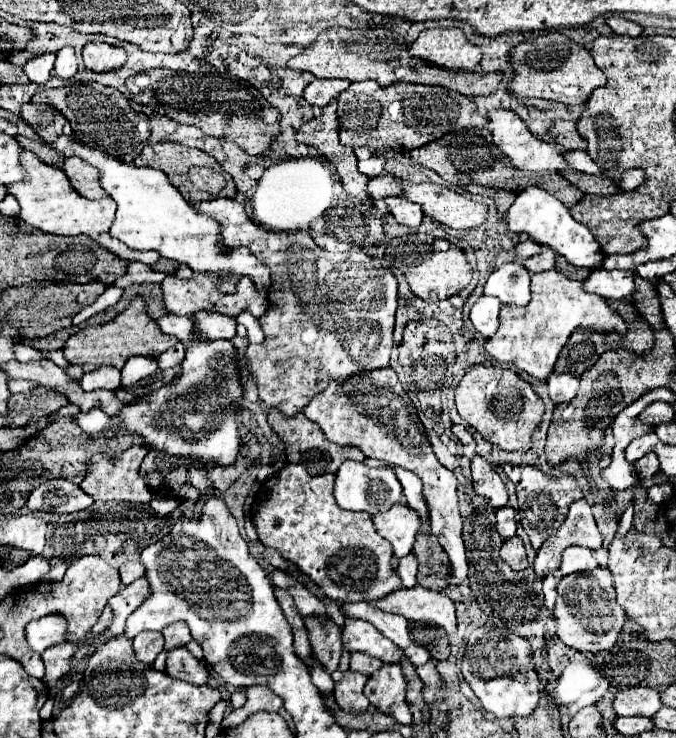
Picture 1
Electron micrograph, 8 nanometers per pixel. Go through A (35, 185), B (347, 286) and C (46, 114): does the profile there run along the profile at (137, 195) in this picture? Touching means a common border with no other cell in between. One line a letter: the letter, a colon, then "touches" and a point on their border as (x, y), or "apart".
A: touches (119, 238)
B: touches (236, 247)
C: touches (58, 135)

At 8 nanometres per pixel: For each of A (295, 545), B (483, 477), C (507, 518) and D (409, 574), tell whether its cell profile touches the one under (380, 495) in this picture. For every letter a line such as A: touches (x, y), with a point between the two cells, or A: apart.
A: touches (341, 506)
B: apart
C: apart
D: apart

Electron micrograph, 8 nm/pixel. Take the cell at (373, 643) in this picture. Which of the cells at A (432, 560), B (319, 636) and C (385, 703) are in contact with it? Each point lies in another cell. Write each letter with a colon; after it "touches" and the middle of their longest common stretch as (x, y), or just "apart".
A: apart
B: touches (341, 639)
C: touches (391, 662)

